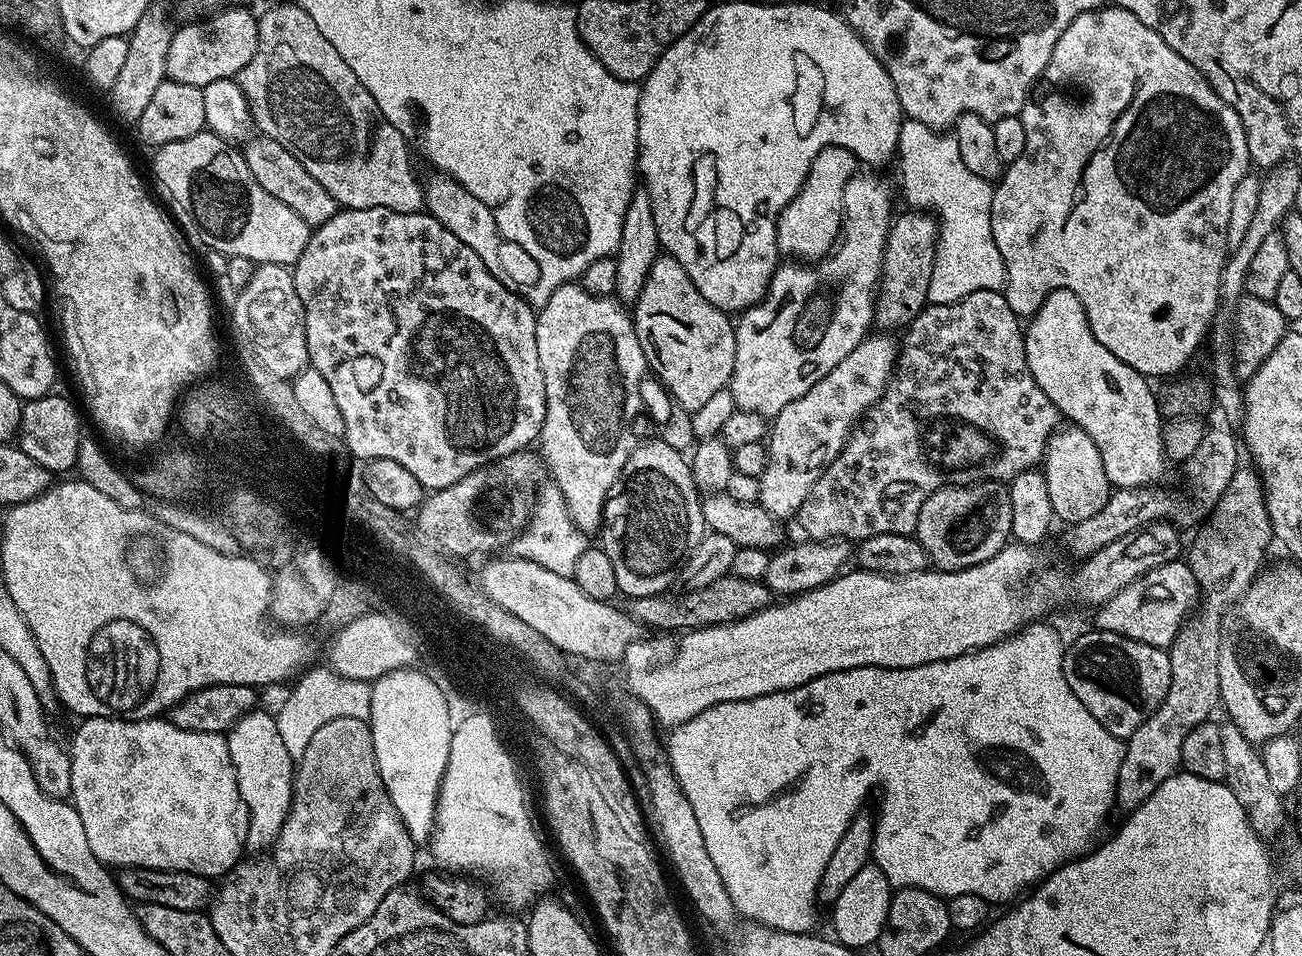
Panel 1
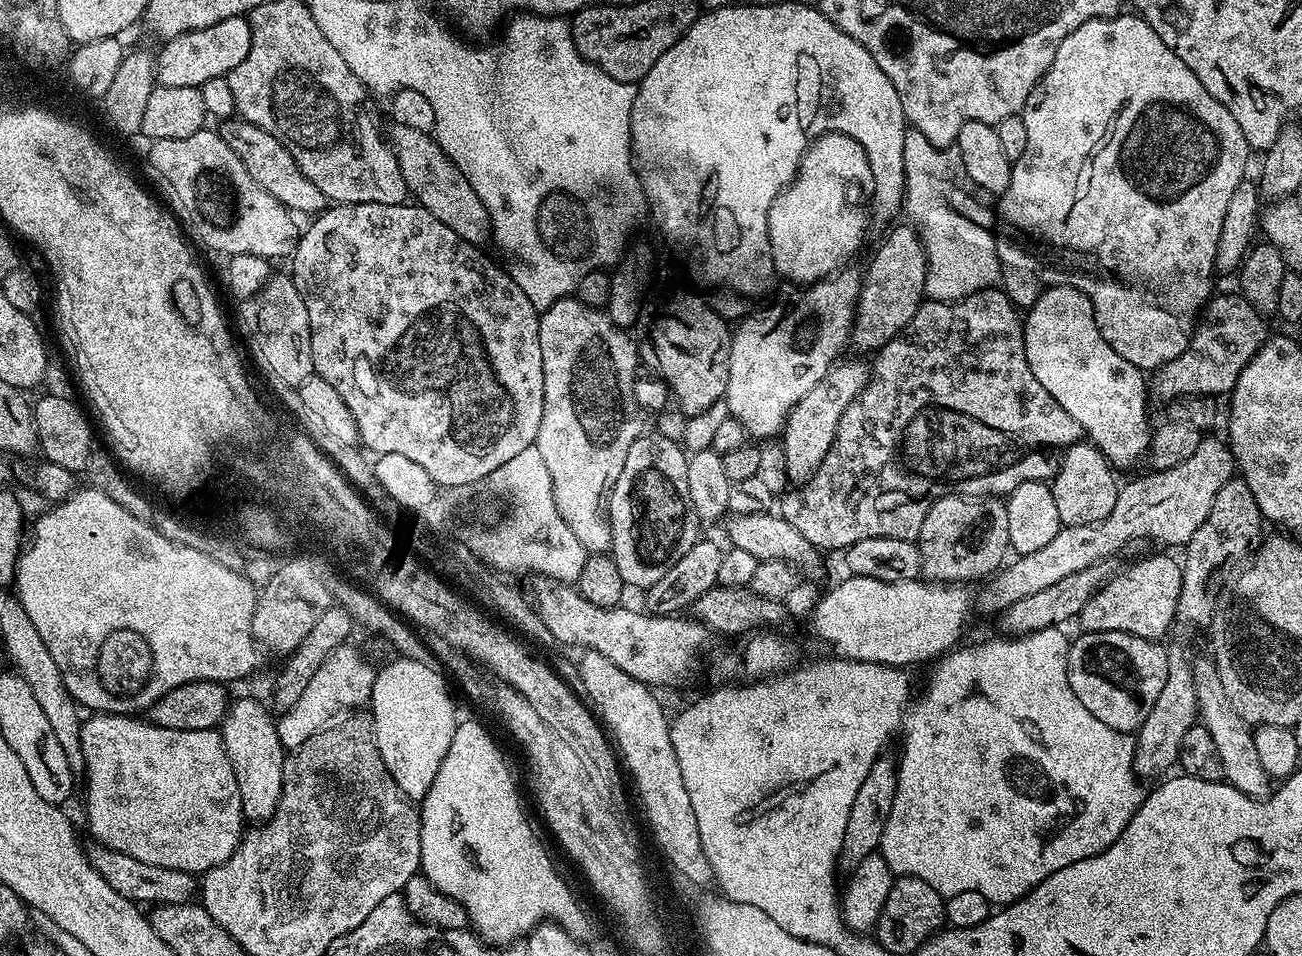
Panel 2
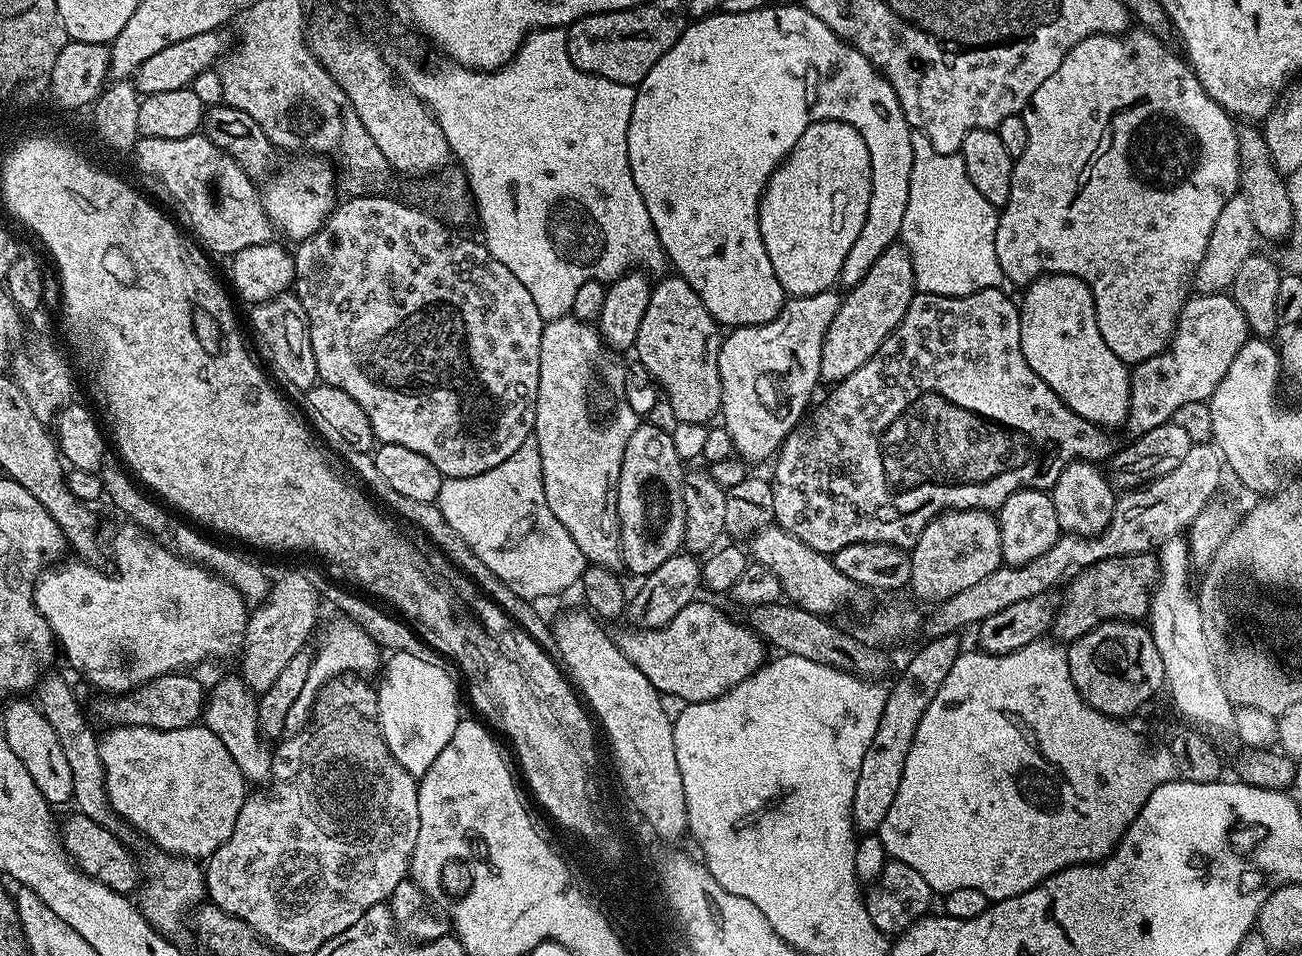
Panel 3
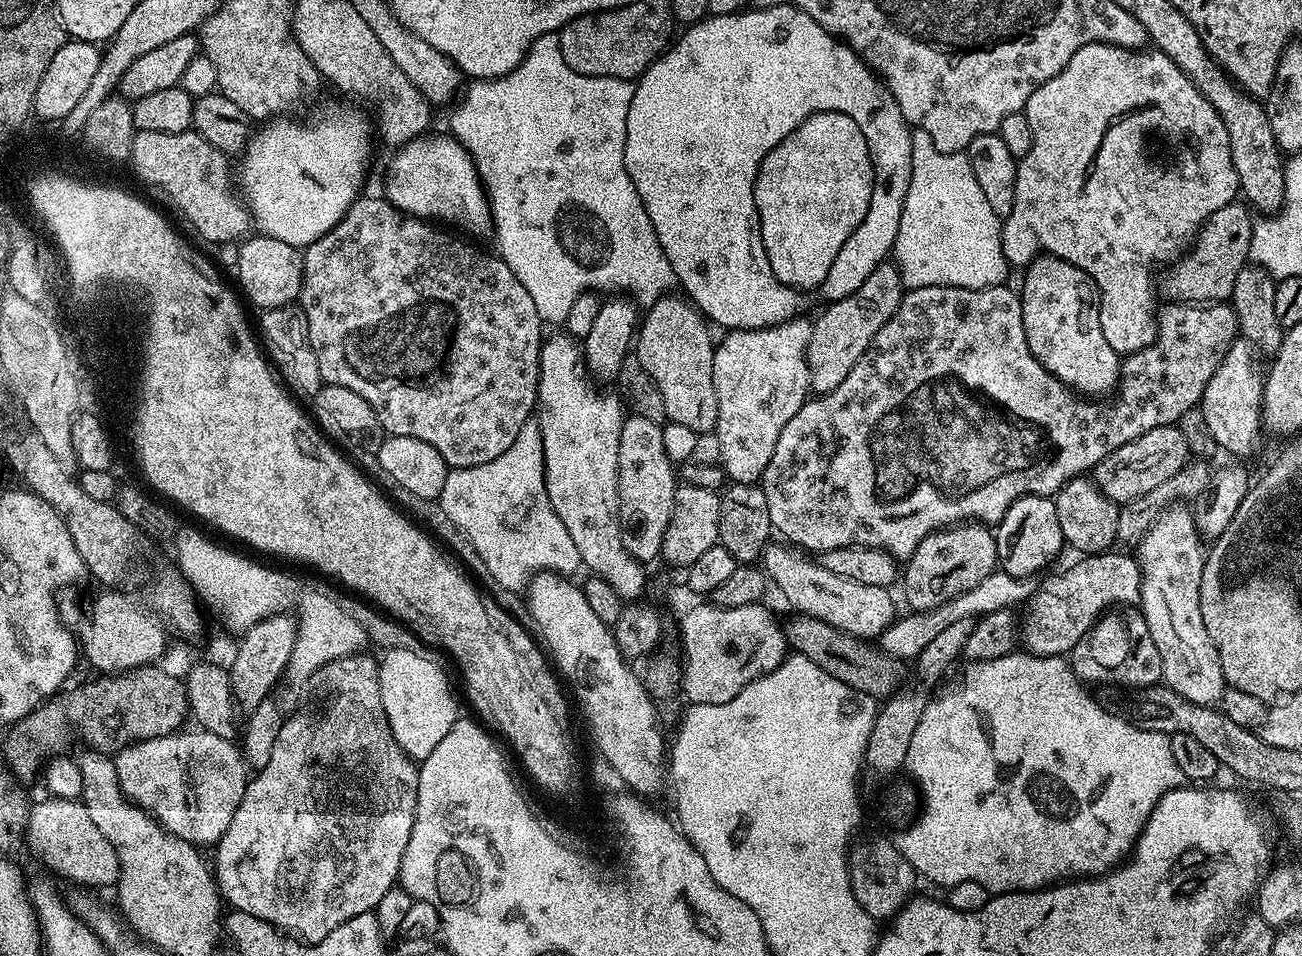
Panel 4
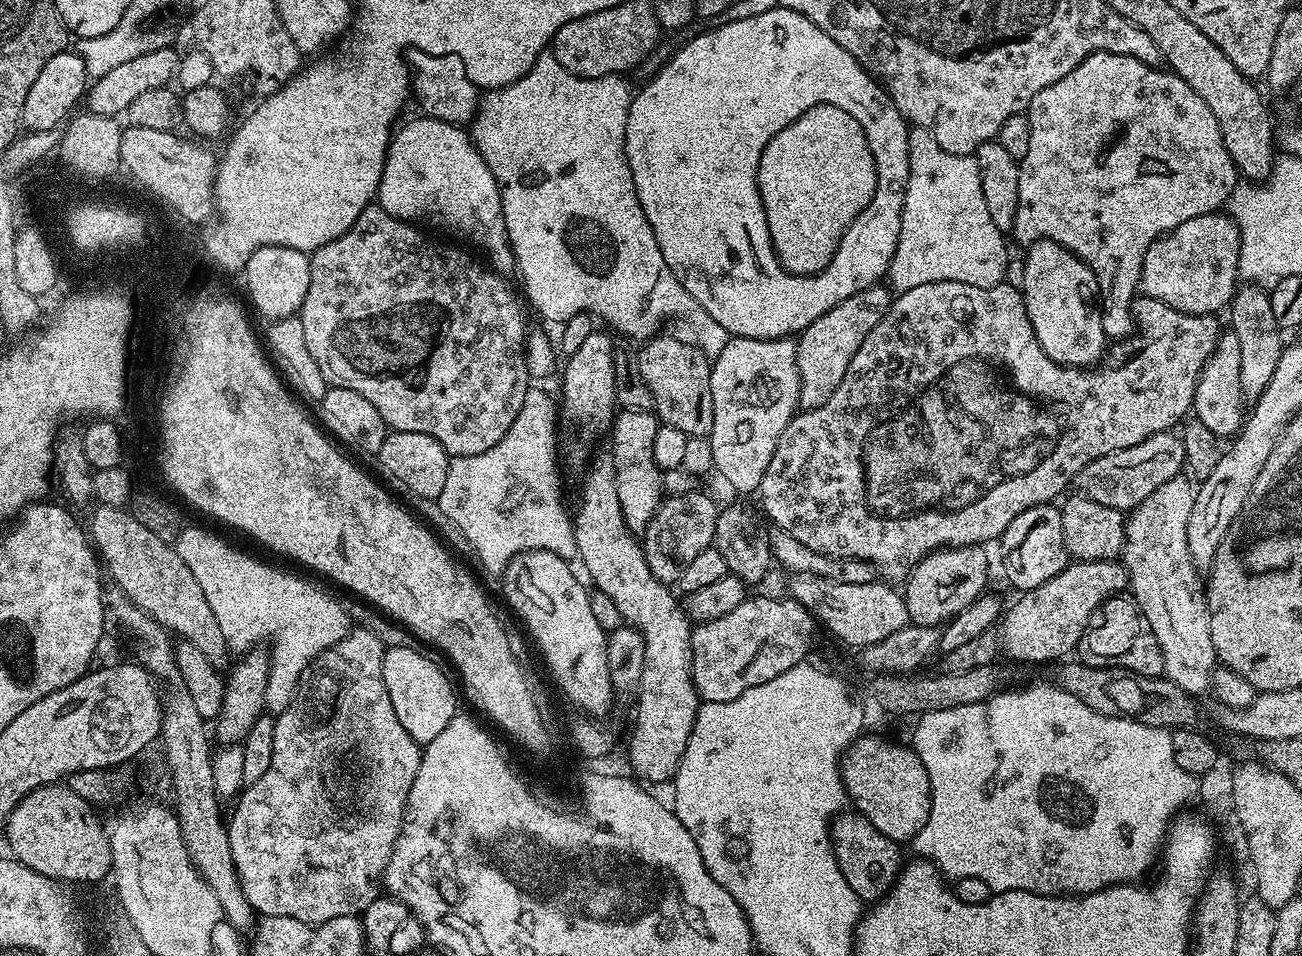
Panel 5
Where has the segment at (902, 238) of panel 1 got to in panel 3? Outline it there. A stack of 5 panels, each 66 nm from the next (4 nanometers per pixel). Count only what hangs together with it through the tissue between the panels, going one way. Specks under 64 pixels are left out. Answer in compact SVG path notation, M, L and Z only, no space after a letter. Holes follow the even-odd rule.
M900 242L891 244L878 262L870 266L870 274L847 289L848 297L845 295L841 299L838 314L834 314L834 322L830 322L822 342L821 381L845 380L858 370L858 366L874 358L878 346L882 346L882 342L886 342L888 335L902 322L916 293L914 266L907 248Z

